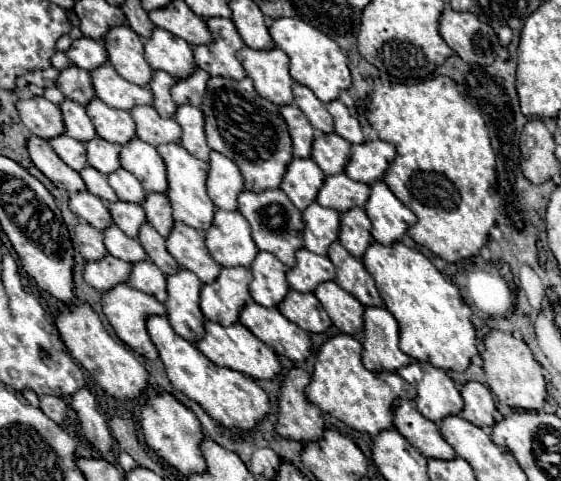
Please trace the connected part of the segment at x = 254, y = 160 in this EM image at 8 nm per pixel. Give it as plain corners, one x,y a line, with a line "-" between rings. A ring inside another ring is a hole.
209,78
201,112
205,116
205,134
209,148
221,152
239,166
247,190
263,192
267,188
279,188
285,168
293,158
291,138
287,124
279,114
279,108
255,92
251,78

